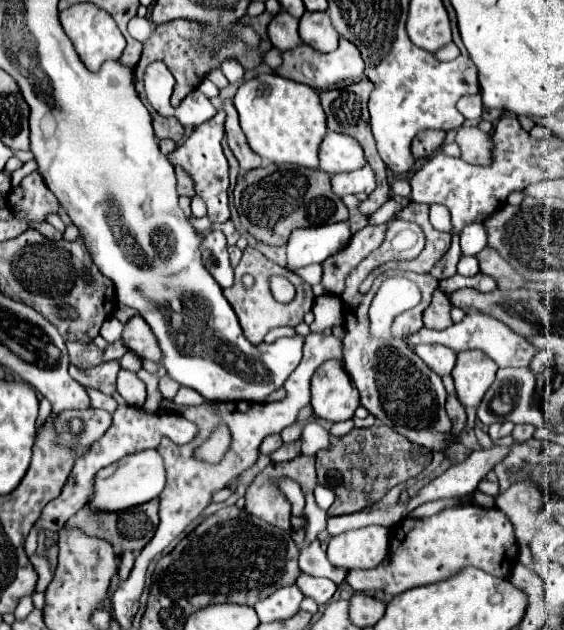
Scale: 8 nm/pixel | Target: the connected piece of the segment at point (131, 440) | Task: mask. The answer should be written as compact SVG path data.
M119 406L113 414L113 422L111 422L109 430L101 436L101 440L97 440L97 444L93 444L93 448L85 456L81 456L77 460L61 496L57 500L51 500L45 506L41 518L37 520L37 526L43 530L51 530L51 532L57 532L59 528L63 528L65 522L91 500L91 496L95 492L93 490L95 474L101 468L121 460L127 454L135 454L135 452L141 452L147 448L157 448L161 444L161 438L169 438L175 444L187 444L189 440L195 438L195 426L193 426L193 422L185 420L181 414L175 414L169 410L159 408L157 412L145 412L143 408L137 408L137 406Z

